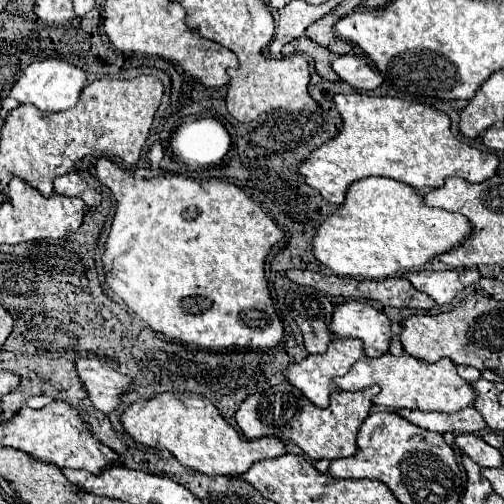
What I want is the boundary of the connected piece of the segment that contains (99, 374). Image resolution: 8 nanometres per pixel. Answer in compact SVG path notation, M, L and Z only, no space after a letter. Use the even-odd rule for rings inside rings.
M77 359L73 363L91 403L99 411L111 413L119 405L119 395L131 385L131 381L99 359Z

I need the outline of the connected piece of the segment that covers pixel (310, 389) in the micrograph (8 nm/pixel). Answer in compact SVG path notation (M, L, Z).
M333 339L327 347L325 353L321 355L307 355L303 361L299 363L293 363L287 367L287 371L283 373L285 379L297 387L313 405L317 407L325 407L329 405L329 395L331 395L331 383L333 383L333 377L339 377L339 375L345 375L351 365L355 361L359 361L363 357L363 345L361 341L357 339Z

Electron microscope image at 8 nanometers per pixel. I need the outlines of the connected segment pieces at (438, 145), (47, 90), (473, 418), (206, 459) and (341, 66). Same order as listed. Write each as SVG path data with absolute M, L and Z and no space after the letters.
M335 95L333 97L335 109L339 111L343 119L343 127L335 135L335 139L327 141L325 145L317 147L301 165L299 173L303 175L305 183L313 187L317 193L321 193L323 199L331 203L341 203L345 199L345 189L357 179L371 177L371 175L381 175L389 177L407 185L413 185L415 191L423 189L435 189L445 183L447 177L463 177L469 183L483 183L491 175L495 175L499 167L499 159L493 153L481 153L479 149L473 149L451 133L451 119L443 111L435 111L433 107L425 107L419 103L409 103L403 99L393 99L393 97L369 97L369 95Z
M45 59L45 61L31 63L23 71L19 81L9 91L9 97L17 99L19 103L31 103L41 111L55 113L55 111L71 109L77 103L77 97L81 95L83 87L85 87L85 71L83 69L79 69L75 65L69 65L61 59Z
M465 407L457 413L439 413L421 409L395 409L395 413L399 413L409 423L415 423L423 429L437 433L479 433L485 429L483 417L473 407Z
M159 393L147 401L137 401L131 403L123 415L121 415L121 423L123 423L123 431L127 437L131 437L135 443L145 445L145 447L153 447L159 451L169 451L173 453L183 465L201 471L205 475L241 475L245 473L245 469L249 469L251 463L259 461L259 459L273 459L279 455L285 455L285 445L277 439L277 437L261 437L255 441L243 439L217 411L217 407L205 399L203 395L197 393Z
M349 53L345 57L333 57L331 67L353 89L371 91L371 89L377 89L383 83L383 77L365 59L355 57L353 53Z

